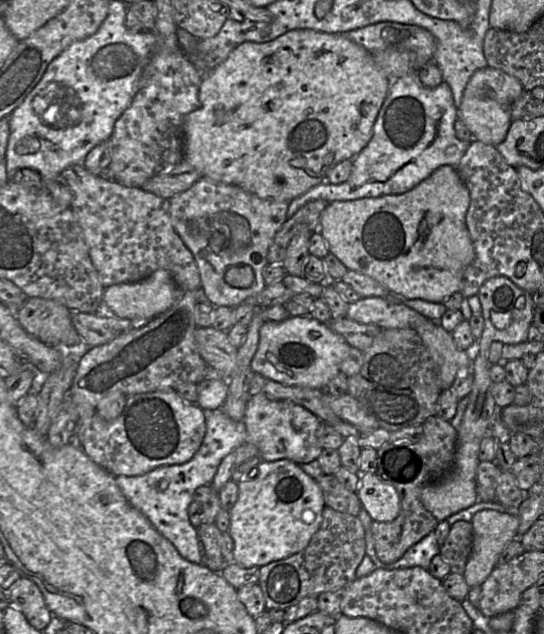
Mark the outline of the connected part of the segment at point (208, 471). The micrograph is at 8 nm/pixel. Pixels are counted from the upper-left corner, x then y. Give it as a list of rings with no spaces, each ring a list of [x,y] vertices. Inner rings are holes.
[[[221,408],[215,410],[203,409],[203,411],[206,419],[205,437],[200,448],[189,461],[184,464],[159,466],[139,476],[115,476],[116,484],[129,504],[140,511],[155,529],[175,546],[184,559],[195,564],[202,564],[203,562],[198,531],[190,523],[188,517],[188,507],[194,501],[193,493],[200,486],[211,485],[221,461],[234,449],[246,442],[247,435],[244,422],[233,420]],[[162,478],[169,480],[169,486],[164,491],[158,491],[157,484]]]

